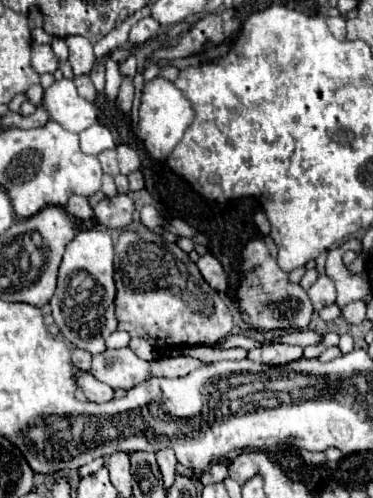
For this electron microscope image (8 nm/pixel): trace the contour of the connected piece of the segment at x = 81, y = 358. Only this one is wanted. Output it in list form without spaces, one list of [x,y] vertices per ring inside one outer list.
[[[74,349],[74,351],[72,351],[72,363],[74,363],[78,369],[88,371],[88,369],[90,369],[90,361],[92,361],[92,355],[90,355],[90,353],[86,353],[86,351],[82,351],[82,349]]]

